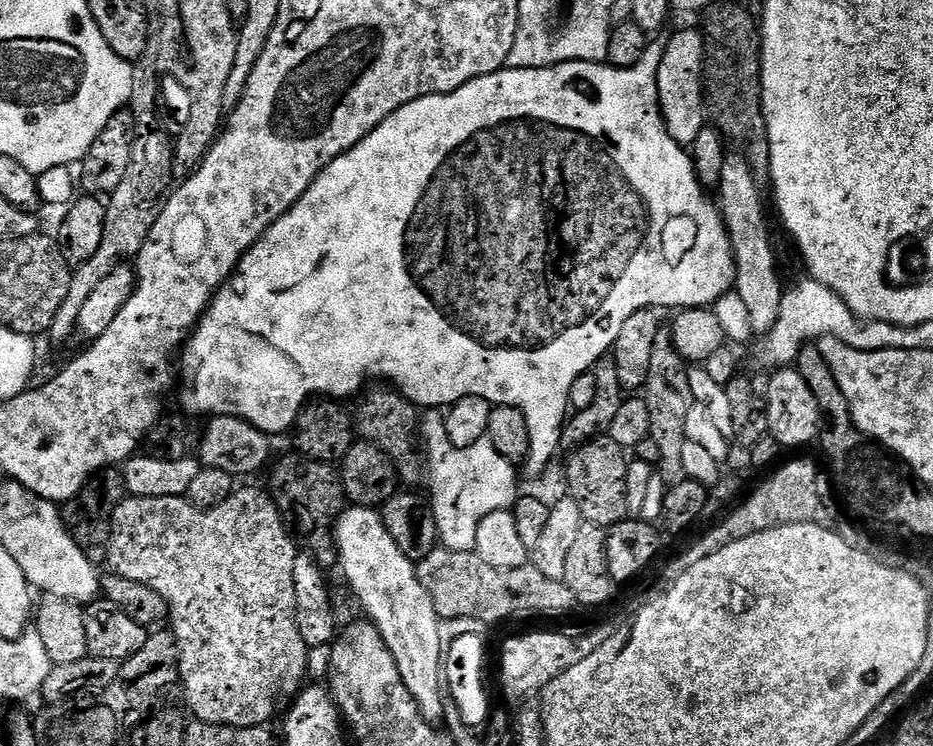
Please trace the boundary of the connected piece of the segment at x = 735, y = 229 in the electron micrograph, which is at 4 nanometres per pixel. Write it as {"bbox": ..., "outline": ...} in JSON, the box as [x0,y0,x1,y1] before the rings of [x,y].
{"bbox":[718,155,780,333],"outline":[[[725,155],[722,178],[718,189],[718,207],[724,217],[724,229],[732,243],[732,257],[736,259],[734,291],[746,302],[746,311],[757,333],[767,333],[776,321],[780,309],[780,276],[776,273],[776,256],[772,253],[772,236],[768,233],[768,216],[764,213],[764,196],[756,173],[743,155]]]}

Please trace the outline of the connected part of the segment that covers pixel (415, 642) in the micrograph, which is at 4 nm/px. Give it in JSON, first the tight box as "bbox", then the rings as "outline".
{"bbox":[334,507,446,722],"outline":[[[345,507],[337,515],[334,527],[339,571],[344,571],[353,594],[360,599],[360,604],[364,607],[363,615],[375,624],[390,654],[394,654],[394,662],[398,662],[398,674],[402,674],[402,682],[406,682],[406,688],[410,690],[414,702],[418,702],[418,710],[428,721],[440,722],[436,720],[444,716],[444,702],[446,706],[446,696],[442,691],[442,657],[445,645],[439,637],[441,618],[434,610],[430,594],[426,594],[426,586],[422,586],[418,578],[413,557],[406,555],[398,542],[390,538],[390,530],[386,530],[384,517],[376,508]]]}

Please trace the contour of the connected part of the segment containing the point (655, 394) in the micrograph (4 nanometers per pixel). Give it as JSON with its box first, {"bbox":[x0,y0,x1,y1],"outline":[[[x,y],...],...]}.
{"bbox":[643,330,693,485],"outline":[[[661,330],[654,338],[654,350],[650,350],[650,374],[643,389],[643,399],[648,402],[650,410],[650,439],[658,445],[660,463],[658,473],[665,485],[676,484],[684,476],[682,464],[682,446],[688,441],[686,434],[686,414],[693,406],[689,365],[680,357],[672,341],[671,331]]]}

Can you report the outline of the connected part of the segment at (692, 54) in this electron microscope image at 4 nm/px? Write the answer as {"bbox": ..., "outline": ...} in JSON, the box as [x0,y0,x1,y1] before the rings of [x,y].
{"bbox":[654,28,706,146],"outline":[[[684,28],[668,40],[660,65],[654,68],[658,78],[656,98],[658,110],[666,128],[679,144],[690,146],[706,127],[706,101],[704,99],[704,37],[699,31]]]}

